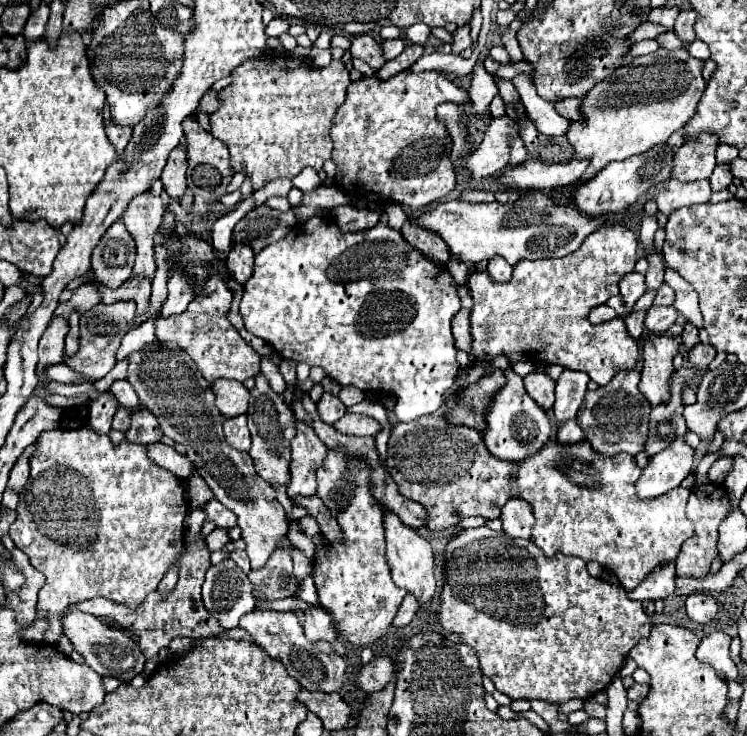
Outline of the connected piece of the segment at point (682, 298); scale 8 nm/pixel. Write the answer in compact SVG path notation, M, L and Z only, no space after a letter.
M666 265L666 271L664 271L664 281L674 289L676 293L676 299L674 299L674 307L686 317L688 323L696 325L698 329L704 329L704 321L702 321L702 313L700 313L700 307L698 307L698 295L696 291L692 289L692 285L680 277L674 269L670 269Z

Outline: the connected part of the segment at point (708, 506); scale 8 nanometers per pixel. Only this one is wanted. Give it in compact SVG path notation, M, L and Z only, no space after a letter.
M704 485L698 489L690 491L690 499L688 499L688 517L694 523L694 535L682 545L682 551L678 555L678 559L674 561L676 565L676 577L694 577L694 579L702 579L702 575L708 573L710 563L718 557L718 549L716 549L716 541L718 541L718 525L722 523L722 519L728 515L730 511L730 501L728 495L724 491L722 485Z

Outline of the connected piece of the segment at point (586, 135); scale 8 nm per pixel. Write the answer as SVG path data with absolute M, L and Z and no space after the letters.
M658 49L650 55L636 57L632 63L618 67L612 77L596 83L580 101L580 113L584 119L570 121L566 131L566 139L574 147L578 159L588 159L590 165L584 175L570 185L572 189L564 187L554 191L552 199L556 203L574 203L574 191L608 163L624 161L666 143L674 131L696 115L696 107L706 89L700 71L702 61L690 57L688 51Z

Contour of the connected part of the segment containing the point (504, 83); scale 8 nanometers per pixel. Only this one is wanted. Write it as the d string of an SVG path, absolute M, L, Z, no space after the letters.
M495 78L495 83L506 104L519 100L518 92L511 81Z

